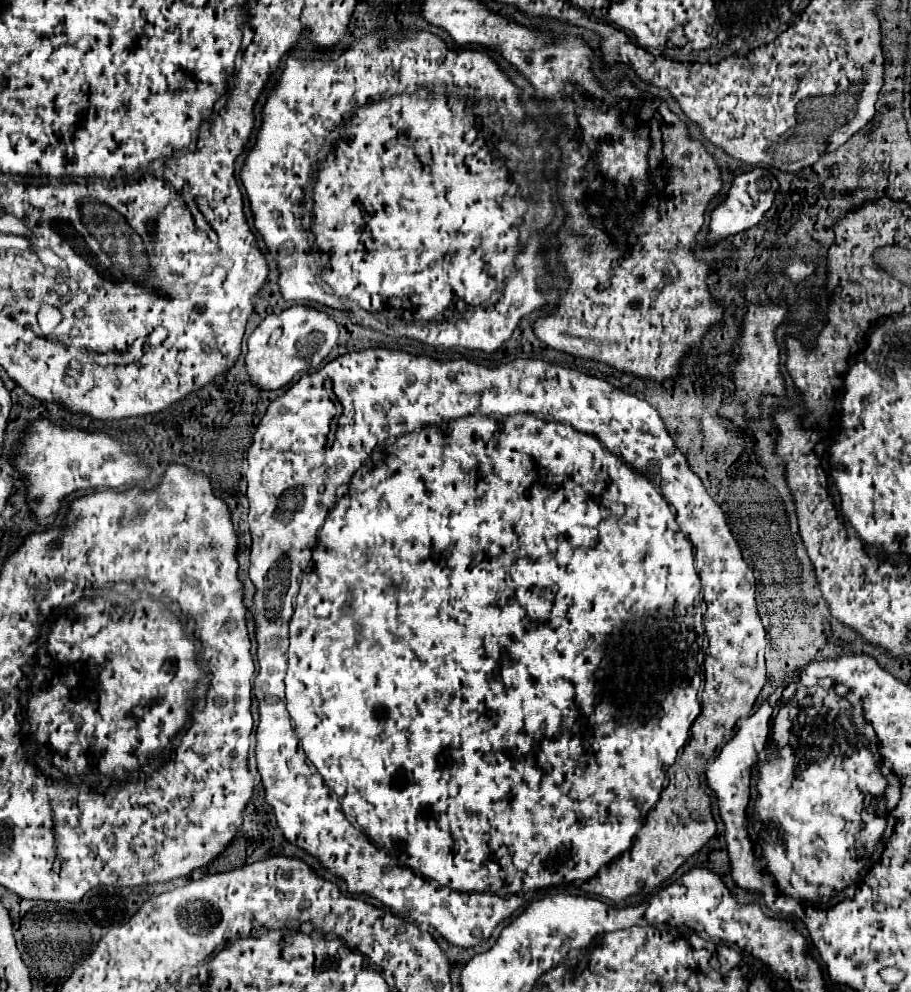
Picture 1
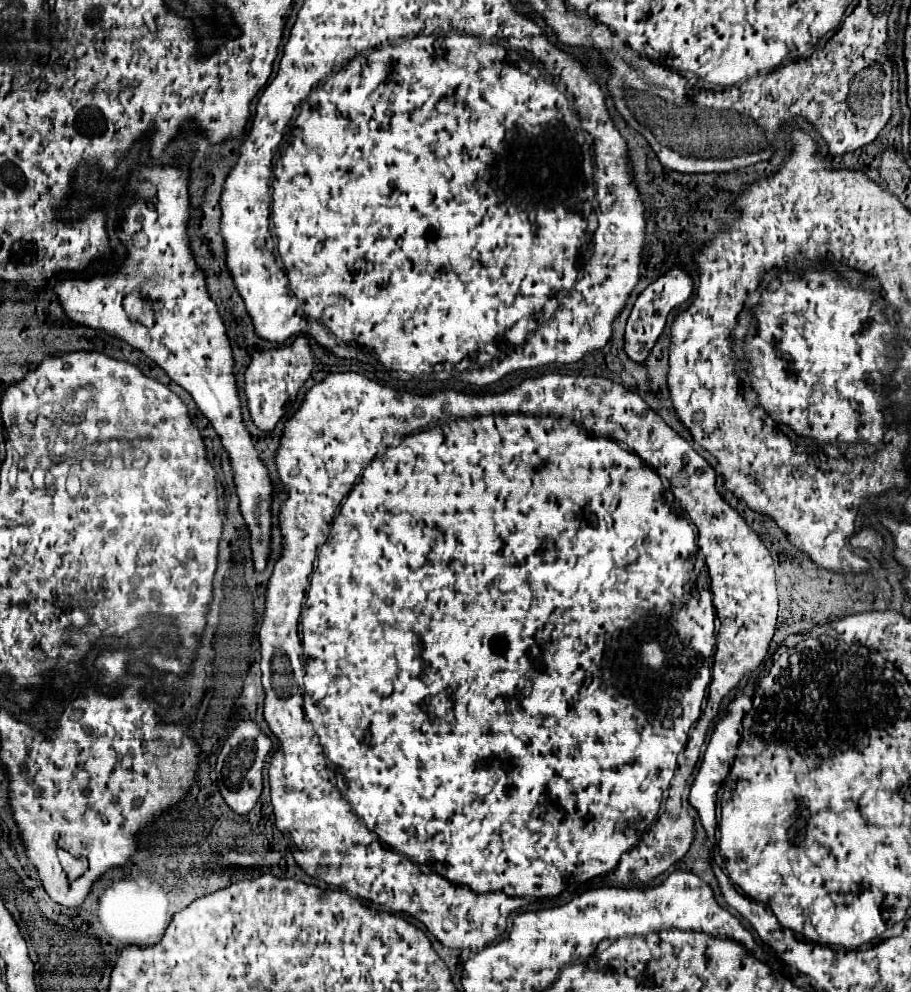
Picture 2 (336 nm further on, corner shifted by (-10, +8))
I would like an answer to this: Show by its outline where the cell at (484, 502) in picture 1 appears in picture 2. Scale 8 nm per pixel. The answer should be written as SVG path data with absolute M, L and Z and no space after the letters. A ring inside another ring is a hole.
M335 373L335 375L329 375L325 381L313 385L307 395L305 395L305 401L301 405L301 409L293 415L293 419L289 419L285 423L285 435L281 437L281 445L279 445L279 453L277 453L277 471L279 471L279 477L287 489L287 499L283 501L283 507L281 507L281 515L279 515L279 521L281 521L281 531L283 531L283 537L285 537L285 551L283 551L283 557L275 563L275 569L273 569L273 577L267 585L267 601L265 601L265 615L263 615L263 625L259 629L259 641L261 641L261 671L263 671L263 687L267 691L267 697L265 697L265 719L269 723L269 729L273 731L273 735L281 741L281 749L273 755L271 759L271 767L269 767L269 781L271 781L271 805L273 805L273 813L275 813L275 825L277 829L283 833L283 837L289 841L289 849L297 861L297 865L309 875L309 877L315 877L319 881L325 881L327 885L333 885L337 889L343 889L347 891L351 897L357 897L357 899L367 899L379 907L383 907L385 911L393 911L393 913L407 913L411 917L415 917L417 921L421 921L427 931L445 947L449 949L477 949L481 951L483 947L499 941L505 933L507 933L507 917L521 909L521 897L538 897L538 898L553 898L558 896L566 886L566 882L563 879L567 877L573 877L575 881L589 881L597 875L603 875L603 873L609 873L611 869L613 871L613 879L621 885L631 885L635 881L641 881L641 883L647 883L655 877L659 877L663 871L667 871L675 861L679 861L683 857L683 853L689 851L691 843L693 843L693 837L695 837L695 827L693 827L693 819L687 815L687 817L681 817L677 821L673 819L665 819L665 821L653 821L657 811L659 811L659 803L663 799L663 793L667 791L671 779L673 779L673 773L675 773L675 767L677 767L677 753L683 751L683 745L687 743L687 737L689 737L689 743L687 745L701 745L705 741L705 735L707 735L707 727L709 723L717 717L719 713L719 705L723 701L725 695L729 695L731 689L737 687L737 683L743 679L743 675L747 671L755 671L759 665L761 665L769 652L769 641L773 637L773 631L775 631L775 619L777 619L777 591L775 591L775 565L773 565L773 559L771 559L771 553L767 551L767 547L761 543L761 539L757 537L757 533L743 521L743 517L733 511L725 501L723 497L717 493L715 489L715 471L713 467L685 441L681 439L667 423L663 423L663 419L651 411L647 407L647 403L633 391L625 389L623 385L617 385L613 383L611 379L603 379L603 377L573 377L573 375L555 375L555 373L549 373L549 375L543 375L539 379L527 379L523 381L525 387L521 389L537 389L537 381L543 379L543 417L541 415L511 415L511 413L493 413L491 405L493 401L497 401L499 393L485 393L485 394L467 394L457 393L457 391L443 391L443 393L437 393L437 395L429 395L429 397L417 397L417 395L411 395L411 393L397 393L395 389L389 389L389 387L383 387L375 381L369 381L367 377L363 375L357 375L357 373ZM531 385L531 387L529 387ZM477 399L477 401L475 401ZM479 403L483 405L481 411L487 411L487 417L476 417L485 416L479 415ZM489 405L489 407L485 407ZM495 415L495 417L493 417ZM553 415L559 415L559 417L569 417L569 419L559 419L559 417L553 417ZM474 416L475 419L463 419L463 417ZM403 419L405 425L397 425L397 421ZM575 419L575 421L571 421ZM583 423L583 425L581 425ZM587 429L589 431L587 431ZM417 431L415 435L411 435ZM595 433L597 435L595 435ZM407 437L407 439L404 439ZM603 437L611 437L611 439L603 439ZM403 441L403 443L401 443ZM615 441L617 443L615 443ZM395 443L399 443L395 447ZM619 445L625 445L625 447L619 447ZM387 449L387 451L383 451ZM631 449L631 451L627 451ZM381 453L381 455L379 455ZM637 453L637 455L635 455ZM379 455L379 459L375 459ZM641 457L641 459L639 459ZM375 459L375 463L371 463ZM647 459L647 463L643 461ZM371 463L371 467L367 467ZM649 465L649 467L647 467ZM367 467L367 471L363 471ZM655 469L659 475L655 475ZM363 471L363 479L359 479L359 483L355 483L357 475ZM667 481L671 487L667 487ZM355 485L355 491L351 491L351 487ZM351 491L351 495L347 495ZM411 491L411 493L409 493ZM673 491L673 495L671 495ZM347 497L347 499L345 499ZM677 497L677 499L675 499ZM341 501L343 501L343 509L339 511L341 507ZM679 503L683 507L679 507ZM683 509L689 513L691 519L687 519L687 515L683 513ZM339 511L339 515L337 515ZM331 519L335 519L335 523L331 523ZM691 521L695 523L697 531L699 531L699 539L695 535L695 527L691 527ZM329 525L331 525L331 531L329 531ZM329 531L329 535L327 535ZM327 539L327 543L325 543ZM323 545L323 547L321 547ZM699 545L699 547L697 547ZM317 549L319 549L319 555L317 555ZM697 549L697 551L695 551ZM695 553L697 553L697 559L695 559ZM699 553L703 557L703 561L707 563L707 569L705 569L705 563L699 559ZM317 555L317 557L315 557ZM313 563L315 563L315 571L313 571ZM365 569L365 571L363 571ZM709 571L709 575L707 575ZM309 575L311 575L311 583L309 583ZM709 579L711 579L711 587L709 587ZM307 583L309 583L309 589L307 589ZM305 593L307 593L307 599L305 599ZM713 593L713 595L711 595ZM305 599L305 603L303 603ZM715 605L715 607L713 607ZM301 609L303 609L303 615L301 615ZM715 611L717 611L717 617L721 621L721 627L719 627L719 633L717 633L717 653L713 658L713 671L709 669L709 661L711 661L711 651L715 647ZM301 615L301 617L299 617ZM299 635L301 635L301 643L299 643ZM647 641L659 641L663 645L663 651L667 655L667 661L665 661L665 667L659 669L659 671L653 671L649 669L647 665L641 663L639 659L639 651L641 651L641 645L647 643ZM303 657L303 661L301 661ZM305 671L307 675L305 675ZM305 675L305 677L303 677ZM303 679L305 679L305 691L303 691ZM711 683L711 685L709 685ZM709 687L709 697L707 697L707 705L701 713L701 705L703 705L703 699L705 699L705 689ZM303 695L305 695L305 709L303 709ZM307 711L307 715L305 715ZM701 715L701 717L699 717ZM309 719L311 721L309 721ZM699 719L699 721L697 721ZM313 723L313 727L311 727ZM697 723L697 725L695 725ZM695 725L695 727L693 727ZM693 727L691 735L689 735L689 729ZM317 731L317 735L315 735ZM325 755L327 757L325 757ZM331 763L331 767L329 767ZM331 769L335 775L331 775ZM335 779L337 779L337 787L335 787ZM345 797L345 799L343 799ZM347 801L349 805L353 807L347 807ZM357 815L359 817L357 817ZM359 819L365 821L367 827L363 827L363 823L359 823ZM653 823L653 825L651 825ZM651 825L651 827L649 827ZM649 827L649 829L647 829ZM369 829L369 831L367 831ZM371 831L385 843L379 843L379 839L375 839L375 835L371 835ZM645 831L645 833L643 833ZM643 835L643 839L641 839ZM639 841L639 843L637 843ZM637 843L637 845L635 845ZM633 847L633 849L631 849ZM391 849L393 851L391 851ZM631 849L631 851L627 851ZM627 851L627 853L625 853ZM405 853L405 855L401 855ZM625 853L625 855L623 855ZM623 855L623 857L621 857ZM411 857L411 859L407 859ZM621 859L621 861L619 861ZM413 863L419 863L415 865ZM543 863L543 865L541 865ZM619 863L619 865L617 865ZM423 869L427 871L435 871L431 875L423 873ZM535 873L541 873L543 875L533 875ZM443 877L445 879L443 879ZM451 881L455 883L451 883ZM467 883L467 885L463 885ZM473 889L473 891L471 891ZM479 893L495 893L495 895L479 895ZM505 893L505 895L503 895ZM511 897L515 899L511 899Z

